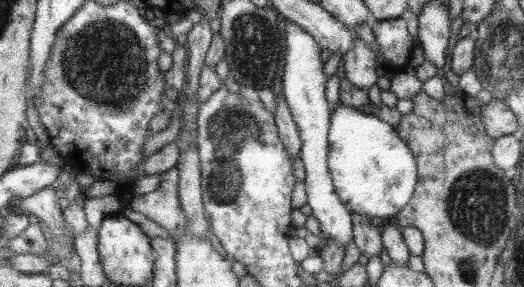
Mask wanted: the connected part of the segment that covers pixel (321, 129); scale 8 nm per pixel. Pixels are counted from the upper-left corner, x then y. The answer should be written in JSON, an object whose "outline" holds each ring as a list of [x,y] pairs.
{"outline":[[[292,21],[287,22],[286,36],[288,48],[285,72],[282,76],[283,95],[300,131],[302,141],[300,154],[306,171],[304,179],[308,197],[306,203],[311,207],[313,217],[317,217],[322,233],[345,250],[354,241],[353,213],[339,197],[329,168],[329,131],[332,113],[325,97],[327,79],[321,61],[321,48],[318,41],[315,41],[306,29]]]}

